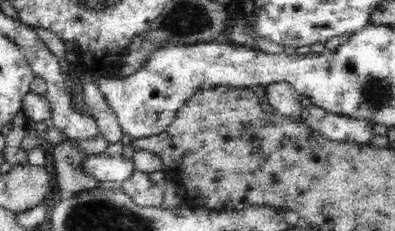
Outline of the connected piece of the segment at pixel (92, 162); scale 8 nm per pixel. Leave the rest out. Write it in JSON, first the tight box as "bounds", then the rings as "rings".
{"bounds":[84,153,137,184],"rings":[[[107,153],[89,157],[84,169],[95,174],[97,179],[101,181],[122,184],[127,182],[129,178],[133,178],[132,174],[137,171],[133,156],[124,158],[121,155],[116,158],[107,155]]]}

